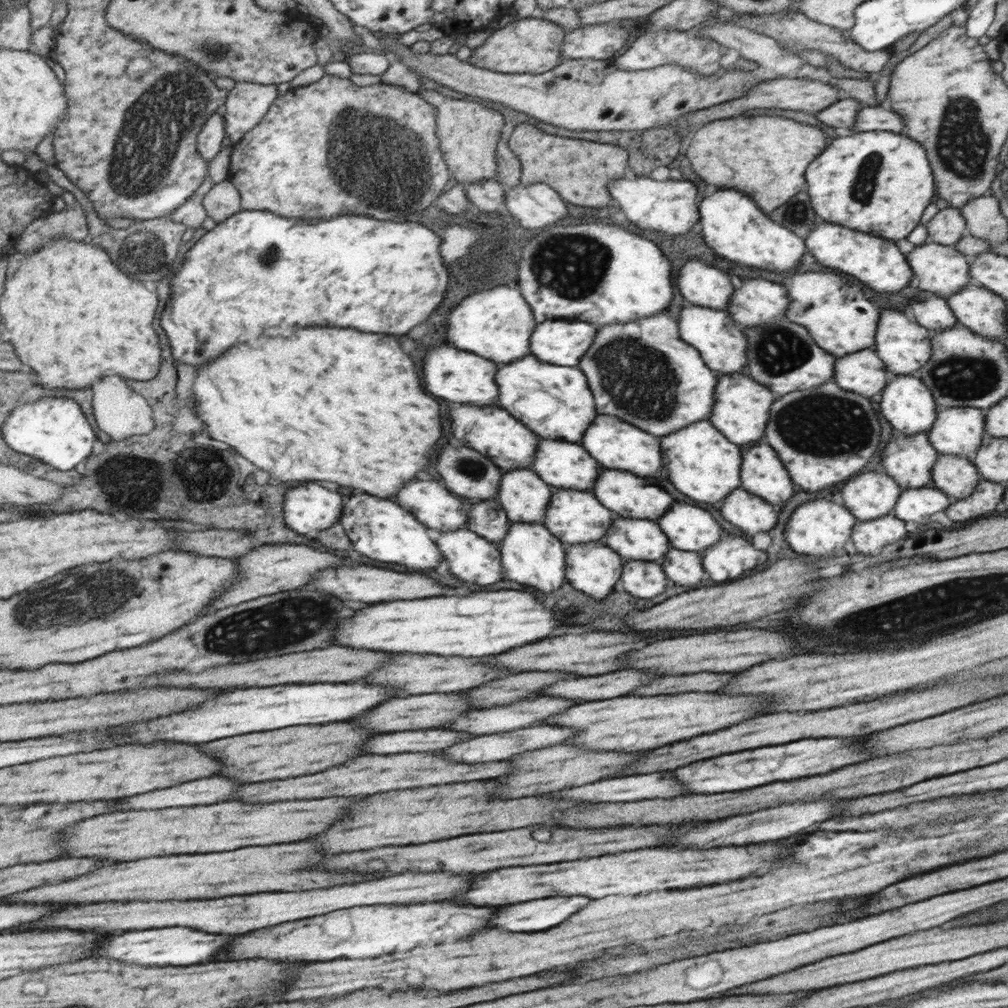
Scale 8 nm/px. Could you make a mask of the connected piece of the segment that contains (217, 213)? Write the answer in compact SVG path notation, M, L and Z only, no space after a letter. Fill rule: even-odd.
M229 179L215 185L207 194L205 205L209 216L220 223L243 210L243 198L236 183Z

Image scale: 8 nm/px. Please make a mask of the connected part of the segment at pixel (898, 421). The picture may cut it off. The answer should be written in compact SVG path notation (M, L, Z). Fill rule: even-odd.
M898 374L891 377L889 384L882 389L878 398L884 418L900 432L900 434L927 433L937 420L937 401L933 391L918 377L908 374Z

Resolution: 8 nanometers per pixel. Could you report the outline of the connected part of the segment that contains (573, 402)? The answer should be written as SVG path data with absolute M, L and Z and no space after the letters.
M531 353L520 361L499 366L496 381L500 387L499 406L515 415L540 438L579 443L599 415L592 388L578 366L544 364Z

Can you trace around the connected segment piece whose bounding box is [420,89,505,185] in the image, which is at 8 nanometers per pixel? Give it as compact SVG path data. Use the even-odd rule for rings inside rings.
M420 90L422 97L438 106L437 129L442 130L442 146L450 158L450 171L458 183L470 184L492 179L497 174L497 144L501 140L505 119L502 114L474 101L443 96L434 90Z

